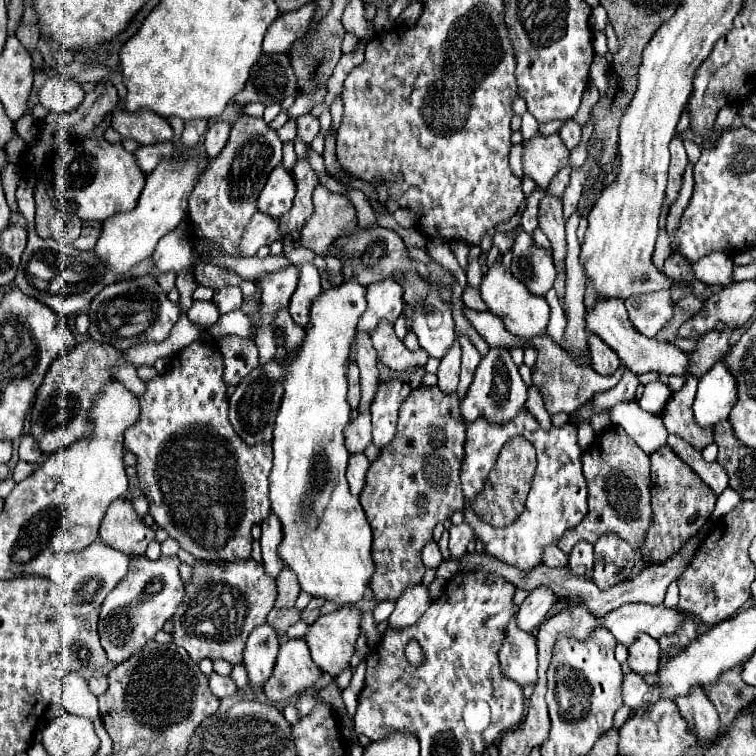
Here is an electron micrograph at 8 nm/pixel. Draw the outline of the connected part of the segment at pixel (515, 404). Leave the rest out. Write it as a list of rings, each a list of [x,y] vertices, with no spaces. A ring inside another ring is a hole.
[[[489,349],[487,357],[483,357],[477,367],[477,373],[467,391],[467,397],[461,399],[461,417],[465,423],[471,423],[471,421],[483,417],[495,425],[503,425],[503,423],[511,421],[519,413],[519,409],[525,407],[527,391],[529,391],[529,387],[523,383],[521,375],[517,371],[517,365],[511,361],[509,349]]]

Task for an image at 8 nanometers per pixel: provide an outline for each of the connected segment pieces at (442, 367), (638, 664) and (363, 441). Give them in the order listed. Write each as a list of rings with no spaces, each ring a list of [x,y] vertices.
[[[455,341],[455,345],[439,363],[439,371],[437,371],[437,377],[439,377],[437,385],[443,393],[455,393],[459,385],[459,365],[461,365],[461,347]]]
[[[639,635],[635,643],[629,645],[627,663],[635,673],[655,673],[659,669],[659,643],[653,637]]]
[[[359,413],[345,429],[345,445],[349,453],[363,453],[371,443],[371,417],[369,413]]]

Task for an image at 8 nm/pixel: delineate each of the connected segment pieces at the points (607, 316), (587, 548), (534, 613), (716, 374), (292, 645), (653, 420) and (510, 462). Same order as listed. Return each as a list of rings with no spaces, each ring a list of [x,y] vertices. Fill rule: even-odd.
[[[595,297],[595,305],[591,309],[587,309],[587,329],[591,333],[599,335],[621,357],[623,365],[627,369],[631,369],[635,375],[647,373],[647,371],[657,371],[657,373],[665,373],[665,375],[681,375],[683,377],[687,373],[687,365],[689,365],[687,355],[671,343],[663,343],[663,341],[655,341],[655,339],[647,339],[647,337],[639,335],[633,329],[631,321],[627,319],[625,303],[619,299]]]
[[[579,541],[569,553],[569,569],[583,577],[593,569],[593,545],[587,541]]]
[[[537,587],[531,591],[525,601],[519,605],[517,611],[517,623],[523,631],[533,631],[539,623],[543,623],[547,611],[557,603],[555,593],[549,587]]]
[[[719,361],[709,369],[697,387],[693,403],[695,419],[699,425],[715,425],[729,417],[729,411],[737,403],[737,383],[725,361]]]
[[[287,639],[281,643],[275,669],[265,683],[265,695],[273,703],[285,703],[291,697],[311,689],[323,671],[313,663],[305,639]]]
[[[637,401],[619,403],[607,409],[607,413],[611,423],[621,425],[645,453],[653,455],[657,449],[661,449],[667,443],[669,433],[661,421],[661,415],[651,415],[643,411],[637,405]]]
[[[513,437],[511,441],[507,441],[499,453],[499,459],[489,475],[489,485],[483,487],[483,491],[479,493],[479,497],[473,503],[475,513],[491,523],[493,527],[505,527],[511,525],[523,511],[525,507],[525,497],[529,493],[531,481],[533,481],[533,473],[535,473],[535,447],[525,439],[525,437]]]

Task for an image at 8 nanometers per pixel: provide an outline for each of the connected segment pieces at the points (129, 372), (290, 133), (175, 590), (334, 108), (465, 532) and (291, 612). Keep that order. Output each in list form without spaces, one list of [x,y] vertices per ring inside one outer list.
[[[131,363],[113,365],[111,371],[113,371],[113,375],[115,375],[117,379],[121,379],[121,381],[123,381],[123,383],[125,383],[125,385],[135,393],[135,395],[143,395],[143,393],[147,391],[145,383],[137,377],[137,369],[135,369]]]
[[[289,119],[279,131],[277,131],[277,135],[279,135],[279,139],[283,141],[283,143],[287,143],[287,141],[293,141],[295,139],[295,133],[297,133],[297,127],[295,127],[295,119]]]
[[[145,555],[131,559],[129,573],[123,581],[105,597],[99,613],[99,639],[107,657],[119,665],[137,653],[147,641],[163,629],[165,621],[171,619],[177,607],[183,601],[185,585],[179,579],[179,557],[161,555],[157,561],[147,559]]]
[[[337,97],[335,103],[331,105],[331,117],[333,117],[333,121],[331,121],[331,129],[337,132],[339,125],[341,125],[341,117],[343,117],[343,101],[341,101],[341,97]]]
[[[461,523],[461,525],[451,525],[449,529],[451,539],[449,539],[449,551],[451,557],[461,557],[467,551],[467,545],[471,541],[475,541],[475,531],[471,529],[471,525]]]
[[[273,609],[269,615],[267,615],[267,623],[271,623],[275,629],[277,629],[277,635],[279,637],[285,637],[285,631],[287,627],[291,627],[293,623],[299,621],[299,611],[297,609]]]

